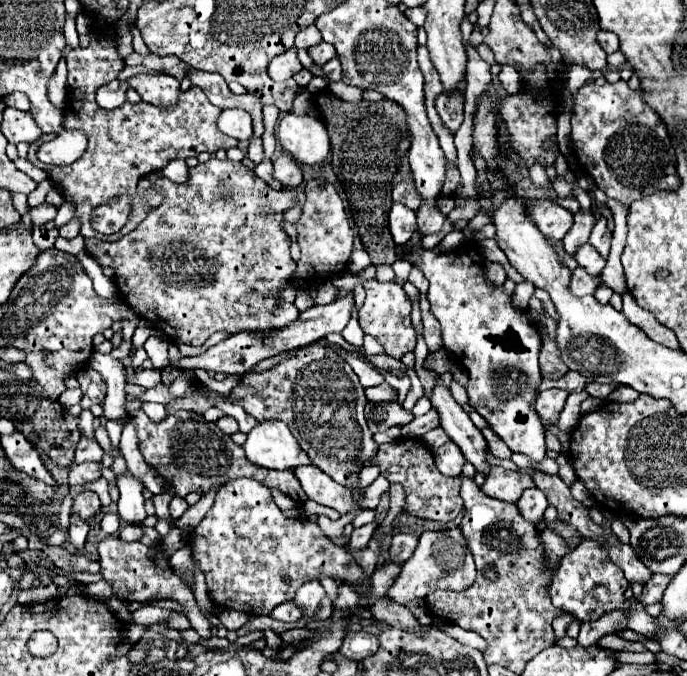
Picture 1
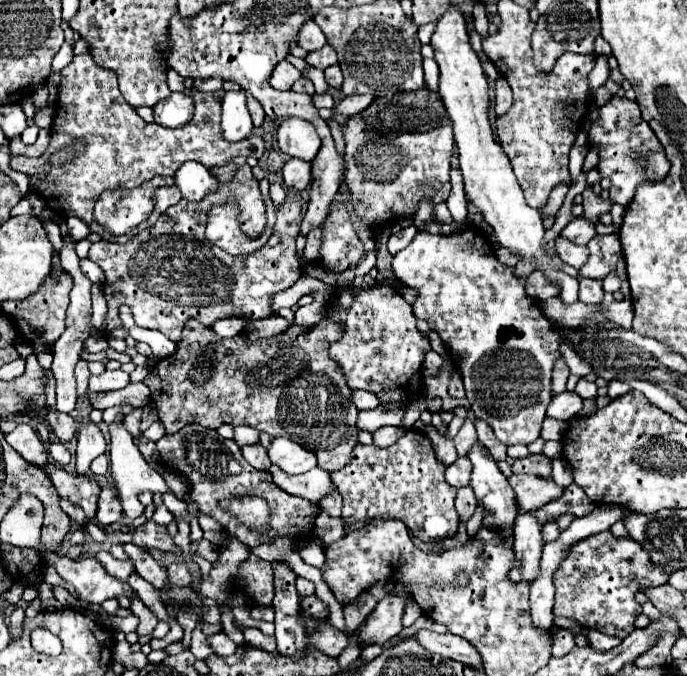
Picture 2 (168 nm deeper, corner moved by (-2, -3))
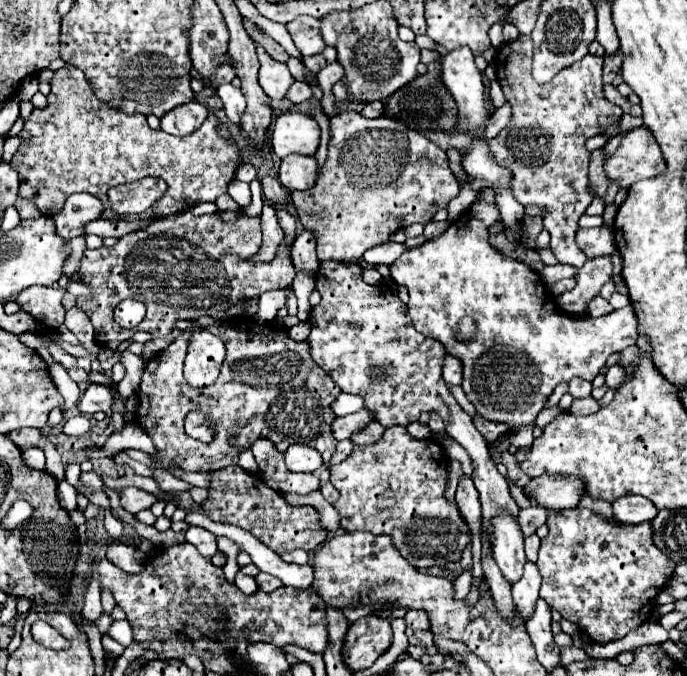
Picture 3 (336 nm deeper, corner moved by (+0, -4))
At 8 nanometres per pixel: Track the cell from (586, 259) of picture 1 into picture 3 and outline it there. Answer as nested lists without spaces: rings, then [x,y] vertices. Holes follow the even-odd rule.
[[[519,35],[515,41],[497,49],[493,67],[499,85],[513,107],[513,117],[509,125],[491,139],[489,147],[497,163],[511,169],[515,199],[523,207],[545,207],[547,213],[543,215],[543,225],[551,233],[551,249],[557,261],[581,267],[587,257],[575,243],[575,231],[579,217],[593,201],[587,183],[591,155],[585,149],[585,139],[599,135],[601,127],[611,119],[619,119],[623,111],[617,105],[611,105],[603,95],[603,57],[585,55],[581,61],[559,71],[549,83],[539,85],[531,79],[531,55],[533,45],[529,35]]]

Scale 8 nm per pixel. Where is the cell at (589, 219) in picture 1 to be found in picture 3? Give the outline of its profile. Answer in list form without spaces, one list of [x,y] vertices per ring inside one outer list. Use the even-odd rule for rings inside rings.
[[[597,149],[591,153],[591,163],[589,163],[589,185],[593,189],[593,195],[595,197],[603,197],[605,195],[605,189],[609,185],[609,179],[605,177],[605,171],[603,171],[603,161],[607,159],[605,151],[603,149]]]

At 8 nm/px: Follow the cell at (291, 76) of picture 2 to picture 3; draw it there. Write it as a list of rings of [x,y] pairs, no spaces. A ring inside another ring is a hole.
[[[255,41],[255,49],[257,49],[257,55],[259,55],[259,63],[261,63],[261,69],[259,69],[259,85],[263,87],[263,91],[271,97],[271,99],[283,99],[287,89],[291,87],[291,83],[295,81],[289,73],[289,67],[281,61],[275,61],[261,45]]]

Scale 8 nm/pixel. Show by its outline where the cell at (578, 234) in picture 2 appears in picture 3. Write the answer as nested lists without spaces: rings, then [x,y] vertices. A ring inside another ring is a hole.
[[[579,227],[575,241],[589,259],[599,255],[611,255],[617,251],[613,231],[609,227],[591,227],[591,229]]]

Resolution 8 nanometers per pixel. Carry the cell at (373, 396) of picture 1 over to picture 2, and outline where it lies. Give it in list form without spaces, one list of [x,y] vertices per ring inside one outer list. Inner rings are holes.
[[[363,390],[351,392],[351,402],[355,404],[357,410],[373,410],[373,408],[379,406],[377,396],[375,394],[369,394],[369,392],[363,392]]]

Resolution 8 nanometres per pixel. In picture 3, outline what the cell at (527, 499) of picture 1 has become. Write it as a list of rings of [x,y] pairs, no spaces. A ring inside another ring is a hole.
[[[527,561],[523,567],[523,577],[513,583],[513,601],[517,611],[527,619],[535,609],[535,601],[539,599],[541,575],[535,563]]]

